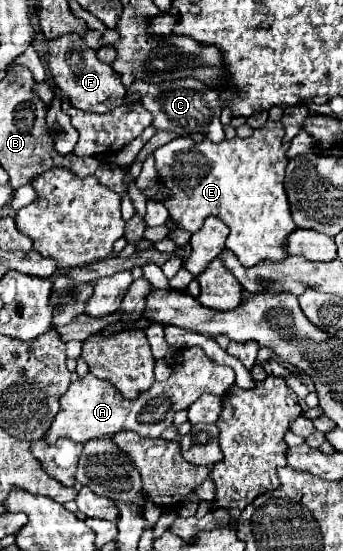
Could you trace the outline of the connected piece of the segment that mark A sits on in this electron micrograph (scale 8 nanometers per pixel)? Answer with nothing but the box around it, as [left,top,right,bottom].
[45,347,235,443]

